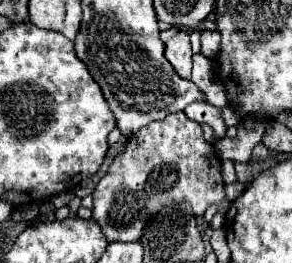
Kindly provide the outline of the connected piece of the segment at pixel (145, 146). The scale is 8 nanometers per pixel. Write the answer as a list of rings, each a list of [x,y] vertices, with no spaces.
[[[177,111],[129,137],[125,151],[113,159],[107,175],[93,191],[93,219],[101,225],[109,243],[139,241],[147,219],[155,211],[183,201],[193,207],[195,217],[201,217],[211,203],[217,203],[219,211],[229,207],[215,147],[205,141],[199,123]]]

